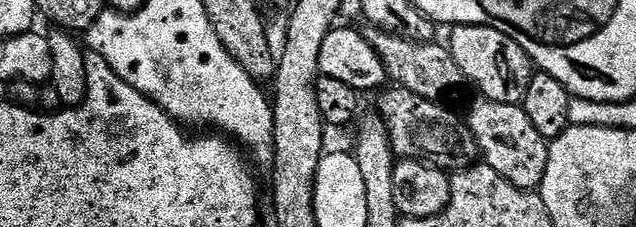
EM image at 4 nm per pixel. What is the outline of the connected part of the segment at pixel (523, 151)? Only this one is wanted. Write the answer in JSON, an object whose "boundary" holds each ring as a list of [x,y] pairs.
{"boundary":[[[483,98],[477,101],[472,113],[466,116],[466,123],[478,142],[483,163],[490,165],[514,186],[529,190],[539,189],[546,174],[549,141],[538,134],[538,130],[534,130],[534,122],[530,122],[521,105],[496,103]]]}

